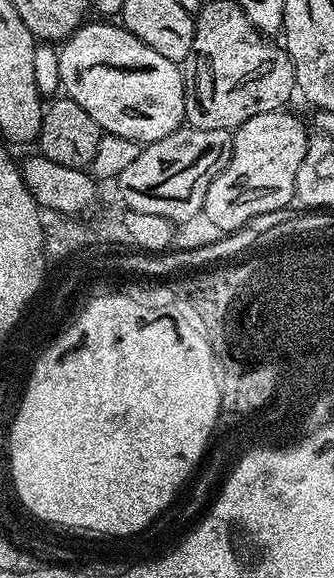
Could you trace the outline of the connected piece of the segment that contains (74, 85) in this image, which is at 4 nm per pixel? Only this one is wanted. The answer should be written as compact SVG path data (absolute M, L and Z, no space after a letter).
M103 19L96 20L96 22L96 25L90 25L90 23L80 25L66 41L62 42L60 49L63 50L59 53L59 81L63 84L62 92L81 107L85 107L85 111L89 111L89 115L93 115L93 119L104 133L125 135L125 139L146 143L157 139L165 139L165 135L180 129L185 121L185 91L183 90L182 68L176 62L165 59L165 55L157 55L157 51L153 51L153 47L145 47L145 43L141 43L141 39L137 39L130 31L123 28L122 24L108 23Z

